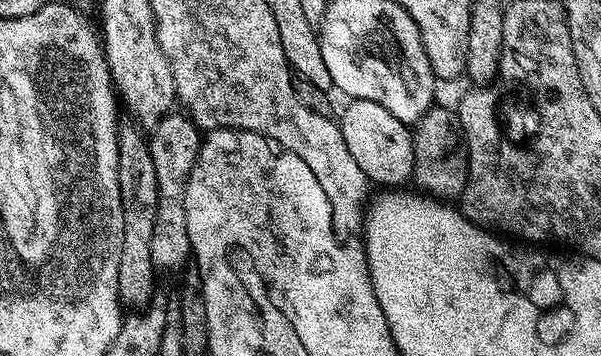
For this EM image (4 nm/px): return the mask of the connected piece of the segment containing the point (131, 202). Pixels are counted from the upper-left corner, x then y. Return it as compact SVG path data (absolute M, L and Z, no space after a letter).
M126 118L118 126L116 146L116 182L120 182L120 202L124 210L124 242L120 250L118 298L127 309L141 310L151 303L156 269L148 245L152 242L152 222L156 218L156 165L152 162L147 133L133 119Z

